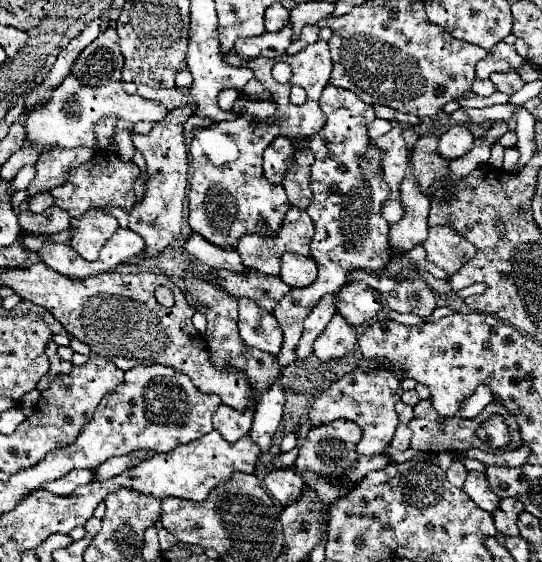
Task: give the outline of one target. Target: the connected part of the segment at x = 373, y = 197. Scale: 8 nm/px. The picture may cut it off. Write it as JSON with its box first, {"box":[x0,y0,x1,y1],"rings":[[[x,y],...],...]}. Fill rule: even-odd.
{"box":[273,85,393,367],"rings":[[[333,85],[323,89],[319,107],[327,115],[327,123],[315,137],[309,139],[309,147],[315,155],[311,165],[313,197],[305,209],[315,223],[311,257],[319,265],[319,275],[309,287],[291,289],[273,311],[283,329],[283,347],[277,355],[281,367],[295,361],[293,349],[303,333],[303,321],[319,303],[319,299],[347,285],[349,275],[357,269],[365,269],[369,273],[381,271],[393,255],[387,243],[389,223],[381,215],[383,205],[389,201],[389,187],[383,179],[381,167],[383,153],[371,143],[367,133],[367,127],[375,121],[373,107],[361,101],[353,91]]]}

